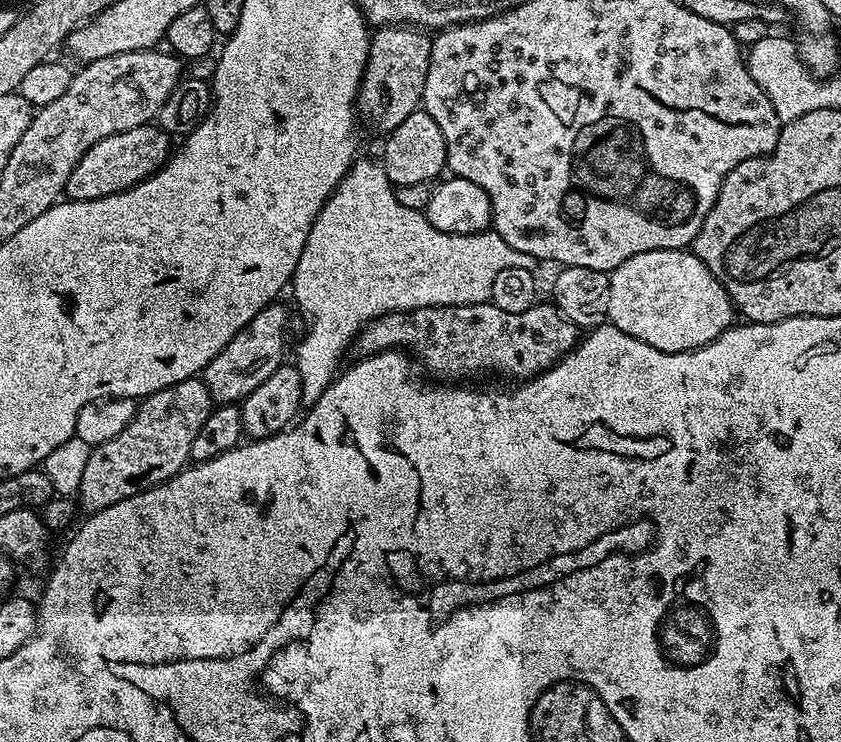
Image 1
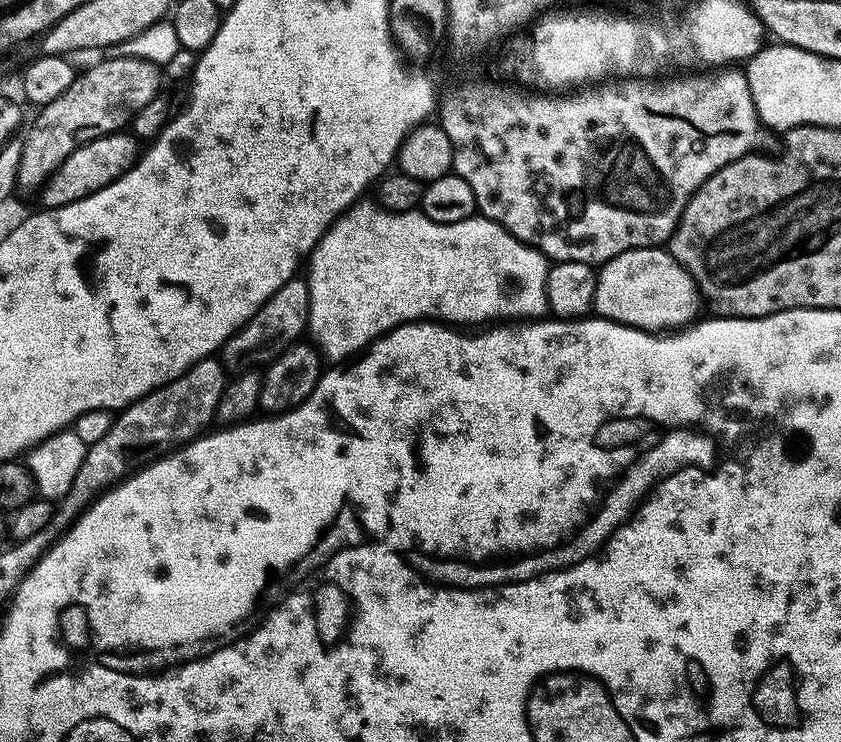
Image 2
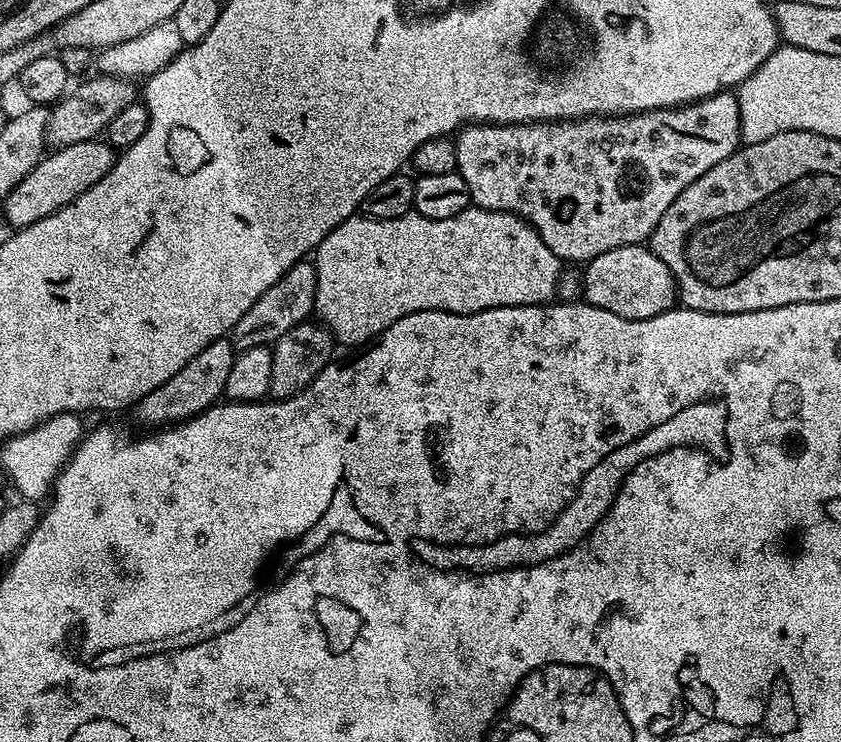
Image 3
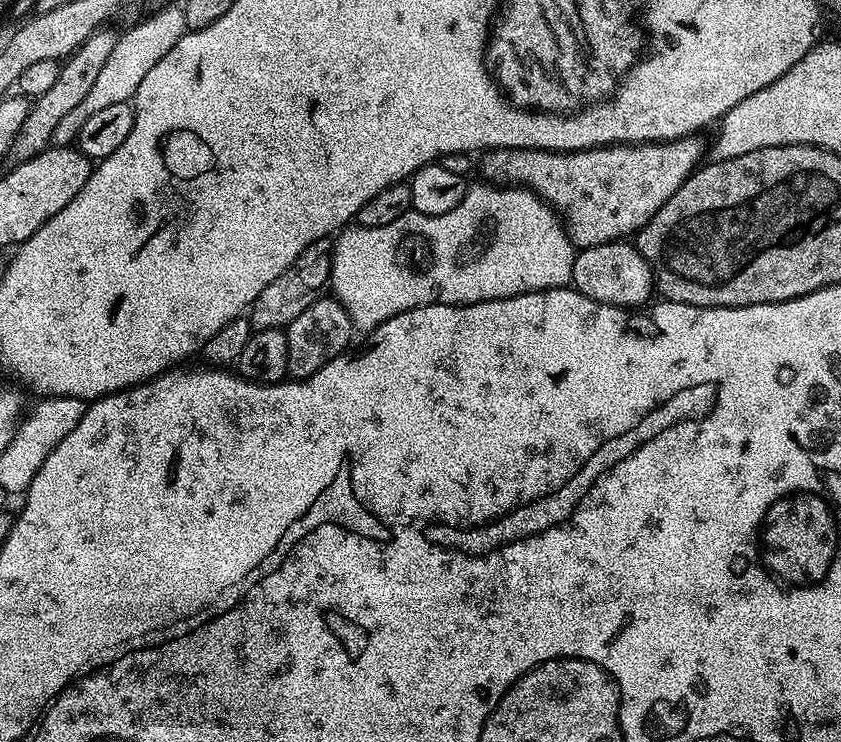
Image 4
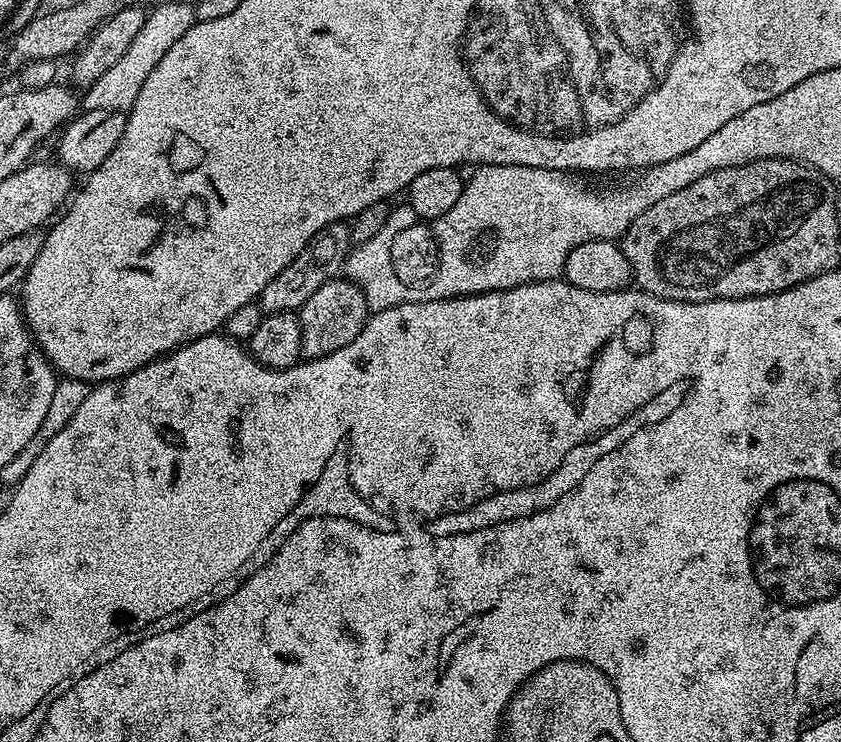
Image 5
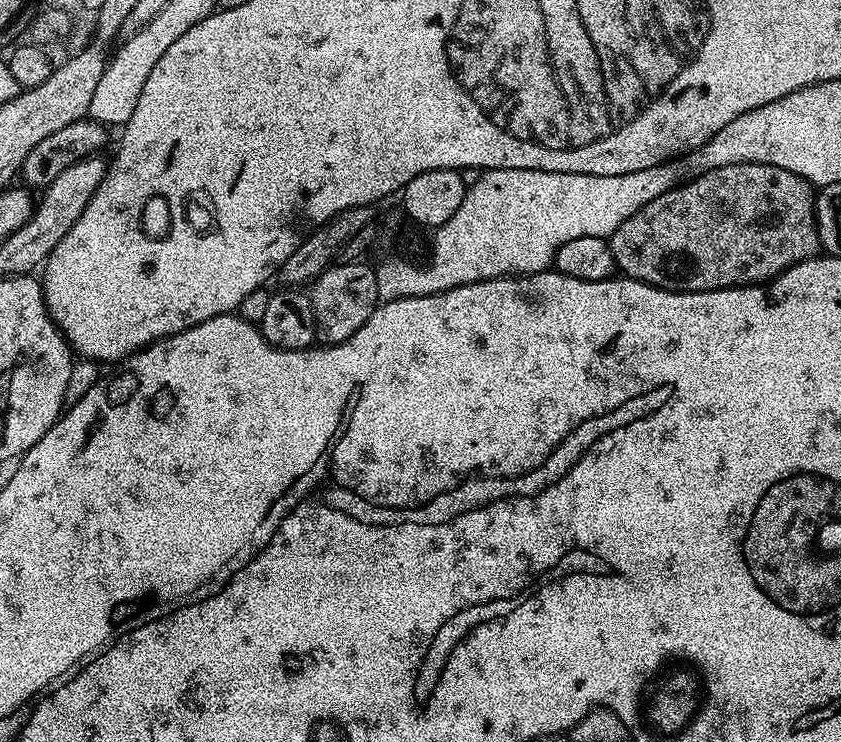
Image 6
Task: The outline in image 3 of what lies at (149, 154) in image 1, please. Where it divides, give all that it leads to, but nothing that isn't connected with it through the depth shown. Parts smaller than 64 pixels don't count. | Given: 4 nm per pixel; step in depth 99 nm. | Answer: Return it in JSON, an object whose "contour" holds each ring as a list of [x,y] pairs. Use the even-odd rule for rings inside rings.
{"contour":[[[97,138],[78,142],[74,146],[57,148],[49,151],[43,160],[14,186],[14,190],[2,202],[4,216],[12,223],[13,229],[25,228],[74,202],[90,186],[94,186],[112,169],[114,163],[114,149],[111,144]]]}

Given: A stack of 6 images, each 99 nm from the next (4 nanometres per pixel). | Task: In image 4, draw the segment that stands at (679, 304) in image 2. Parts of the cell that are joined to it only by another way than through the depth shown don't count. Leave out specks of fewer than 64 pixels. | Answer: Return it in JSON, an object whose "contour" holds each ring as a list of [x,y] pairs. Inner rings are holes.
{"contour":[[[611,240],[608,244],[599,244],[593,248],[581,248],[570,261],[570,271],[571,287],[586,294],[586,298],[594,298],[616,308],[636,310],[647,305],[653,299],[651,296],[654,296],[652,268],[632,242]]]}

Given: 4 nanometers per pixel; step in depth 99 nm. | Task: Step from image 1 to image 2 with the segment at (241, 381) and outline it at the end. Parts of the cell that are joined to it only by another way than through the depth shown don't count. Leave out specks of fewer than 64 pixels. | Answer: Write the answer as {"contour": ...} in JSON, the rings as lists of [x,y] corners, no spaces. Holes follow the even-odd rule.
{"contour":[[[293,278],[282,286],[274,295],[247,320],[222,349],[222,363],[228,370],[252,370],[257,366],[267,366],[292,344],[305,335],[308,327],[308,281]]]}

